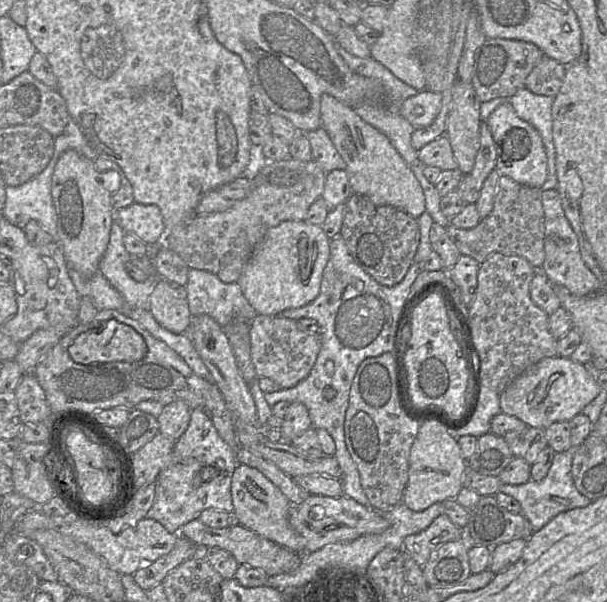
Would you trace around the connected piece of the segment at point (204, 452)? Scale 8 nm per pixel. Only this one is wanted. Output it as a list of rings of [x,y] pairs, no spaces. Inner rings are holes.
[[[204,408],[191,409],[189,425],[176,440],[169,462],[156,479],[153,505],[146,517],[158,521],[169,532],[178,534],[183,525],[197,519],[203,510],[212,508],[232,512],[234,507],[231,496],[231,481],[238,464],[235,450],[221,438]],[[206,466],[212,466],[217,471],[217,476],[210,481],[203,481],[200,477],[200,471]]]

